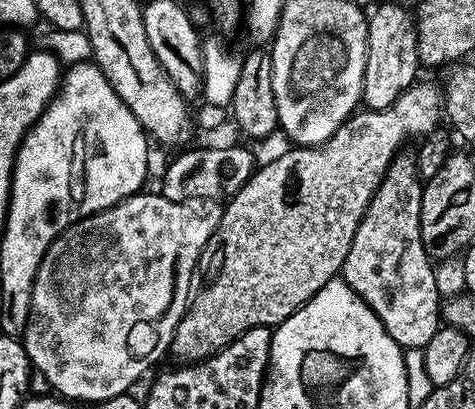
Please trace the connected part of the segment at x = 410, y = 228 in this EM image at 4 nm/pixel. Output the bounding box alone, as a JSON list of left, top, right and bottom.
[341,154,441,348]

